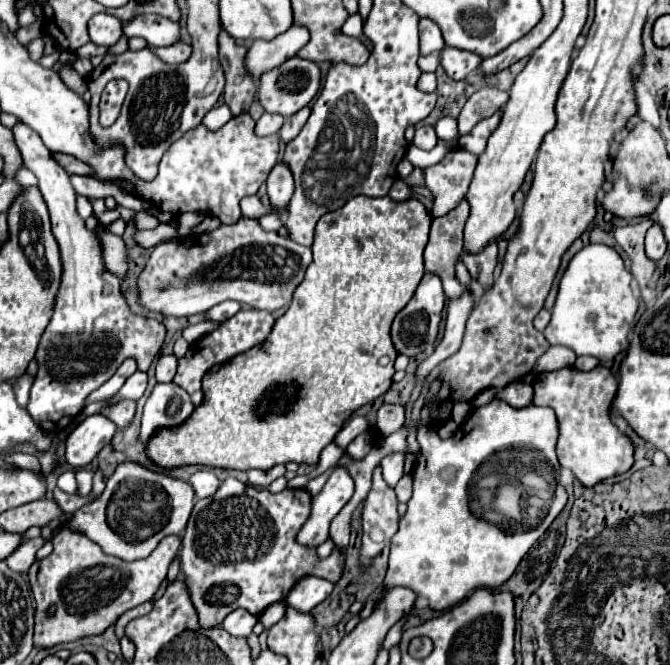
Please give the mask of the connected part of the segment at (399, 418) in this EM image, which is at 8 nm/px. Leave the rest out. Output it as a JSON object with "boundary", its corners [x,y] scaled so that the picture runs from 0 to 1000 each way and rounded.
{"boundary":[[[573,608],[564,620],[561,620],[561,635],[564,635],[564,650],[567,659],[576,659],[579,653],[591,650],[594,644],[603,641],[603,611],[600,608]]]}

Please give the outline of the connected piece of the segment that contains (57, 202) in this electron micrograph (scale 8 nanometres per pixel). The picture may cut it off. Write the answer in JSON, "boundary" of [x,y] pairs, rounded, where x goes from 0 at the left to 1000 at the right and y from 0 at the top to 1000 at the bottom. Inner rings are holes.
{"boundary":[[[33,183],[18,192],[18,202],[36,250],[51,259],[60,274],[60,289],[75,319],[78,352],[87,364],[93,391],[81,472],[54,529],[60,553],[39,608],[54,641],[78,653],[104,641],[110,626],[128,611],[128,598],[173,559],[182,541],[199,538],[206,556],[219,559],[245,517],[248,493],[233,478],[203,475],[191,466],[191,457],[179,442],[179,421],[164,412],[152,394],[146,355],[137,346],[128,346],[125,331],[113,319],[113,289],[101,259],[81,241],[57,202]]]}

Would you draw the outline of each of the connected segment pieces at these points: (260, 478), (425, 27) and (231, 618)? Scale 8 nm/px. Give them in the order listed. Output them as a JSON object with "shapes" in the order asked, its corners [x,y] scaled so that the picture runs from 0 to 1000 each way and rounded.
{"shapes":[[[[421,698],[403,704],[403,707],[370,707],[370,728],[373,731],[391,731],[397,734],[400,728],[406,728],[412,719],[424,716],[427,704]]],[[[627,27],[627,81],[645,81],[657,78],[663,72],[663,57],[651,33],[642,27]]],[[[349,917],[346,923],[340,923],[334,932],[331,932],[331,944],[346,953],[346,956],[355,956],[355,959],[367,959],[370,953],[376,953],[376,941],[385,935],[385,929],[379,929],[373,920],[367,917]]]]}

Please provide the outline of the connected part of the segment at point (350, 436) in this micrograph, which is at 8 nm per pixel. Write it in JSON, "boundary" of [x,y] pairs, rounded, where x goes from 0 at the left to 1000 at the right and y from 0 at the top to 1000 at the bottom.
{"boundary":[[[528,626],[528,629],[522,629],[522,632],[513,638],[513,644],[501,653],[499,668],[501,668],[504,674],[516,677],[516,671],[519,671],[534,653],[540,653],[540,650],[549,650],[549,647],[546,647],[546,632],[543,632],[540,626]]]}

